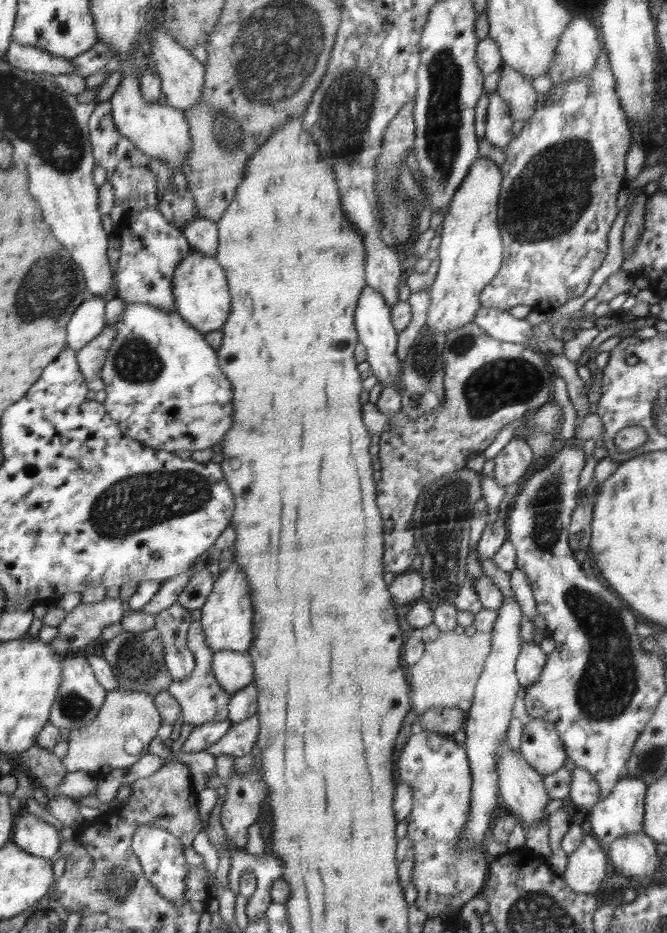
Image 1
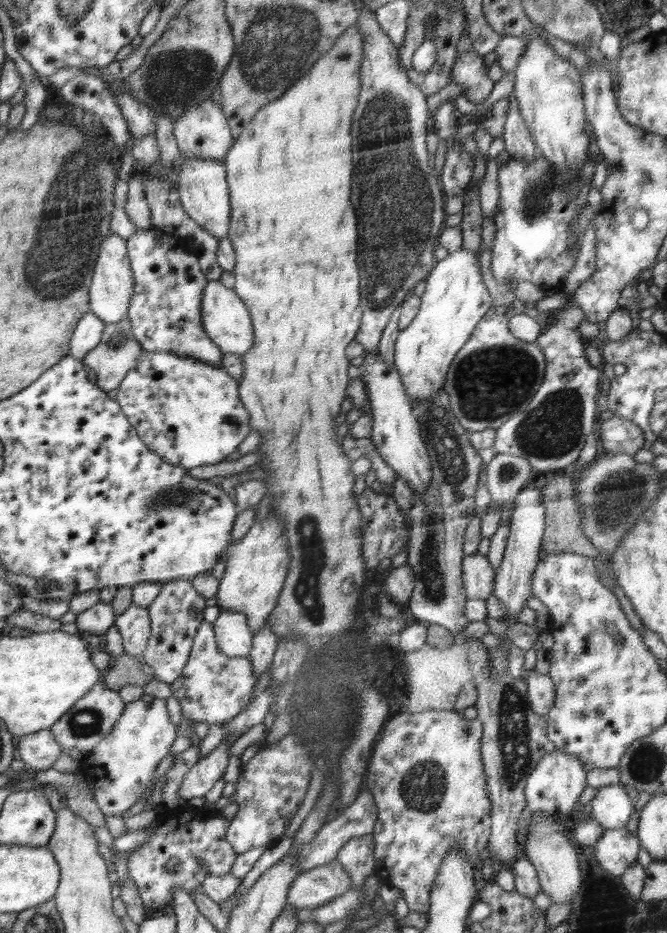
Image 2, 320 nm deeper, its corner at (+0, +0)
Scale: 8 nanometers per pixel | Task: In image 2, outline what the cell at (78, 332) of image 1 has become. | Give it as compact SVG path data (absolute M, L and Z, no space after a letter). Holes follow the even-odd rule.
M86 314L73 332L70 356L84 359L93 348L101 343L106 324L95 314Z

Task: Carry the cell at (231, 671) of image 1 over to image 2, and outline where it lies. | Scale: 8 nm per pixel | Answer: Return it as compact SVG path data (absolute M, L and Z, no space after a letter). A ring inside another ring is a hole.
M221 610L213 623L218 648L230 658L246 658L252 650L253 634L246 624L246 616Z

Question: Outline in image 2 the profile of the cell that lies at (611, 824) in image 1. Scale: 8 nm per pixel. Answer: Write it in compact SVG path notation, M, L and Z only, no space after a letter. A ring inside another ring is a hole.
M626 826L604 830L595 844L594 852L600 867L612 876L621 876L637 862L641 846L636 835L628 833Z

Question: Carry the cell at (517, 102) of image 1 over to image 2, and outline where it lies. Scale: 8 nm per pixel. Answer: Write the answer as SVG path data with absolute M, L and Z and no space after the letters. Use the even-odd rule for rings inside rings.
M515 97L510 98L502 137L506 143L506 151L511 158L519 158L525 162L532 162L536 157L536 146L530 137L530 132L524 118L520 115L519 103Z

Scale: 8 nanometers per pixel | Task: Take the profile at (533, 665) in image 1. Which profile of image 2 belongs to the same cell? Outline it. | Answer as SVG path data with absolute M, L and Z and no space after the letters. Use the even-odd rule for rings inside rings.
M530 671L522 678L527 684L527 693L531 709L541 716L546 717L547 712L553 707L555 701L555 684L547 674Z

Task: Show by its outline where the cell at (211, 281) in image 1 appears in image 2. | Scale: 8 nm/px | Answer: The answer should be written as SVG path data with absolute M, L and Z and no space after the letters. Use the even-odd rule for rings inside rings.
M210 280L203 291L201 303L202 320L206 334L218 345L222 352L235 355L247 354L255 344L255 328L245 301L232 288L226 288L219 280Z

